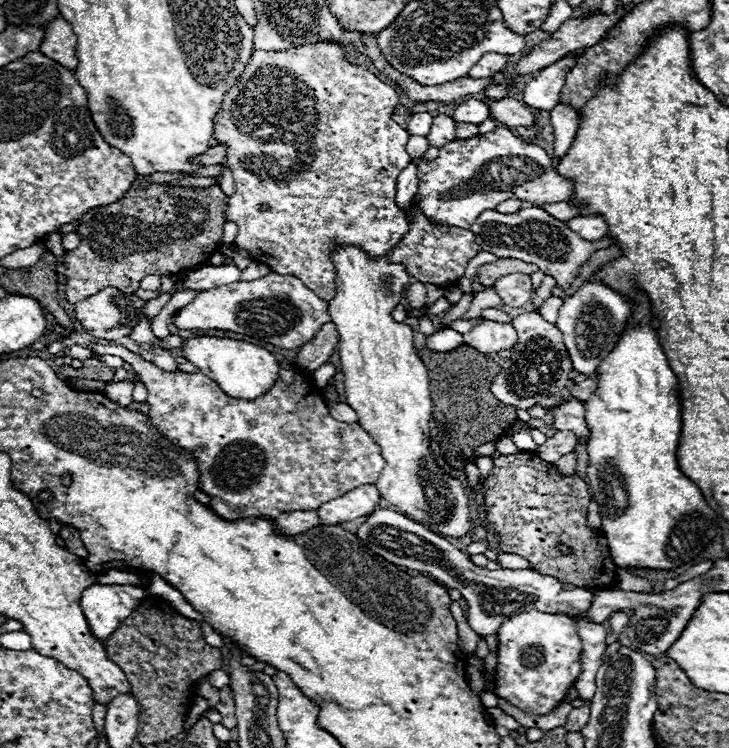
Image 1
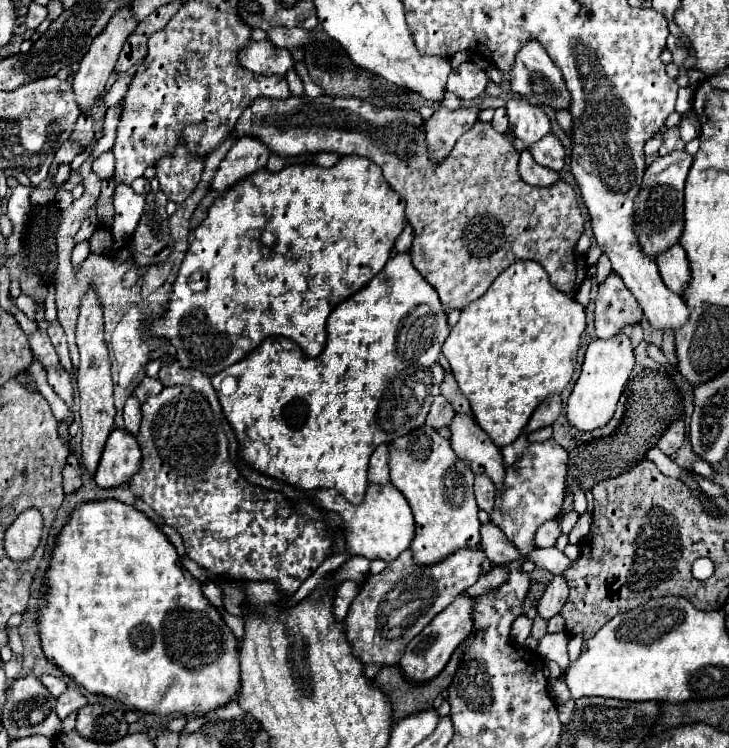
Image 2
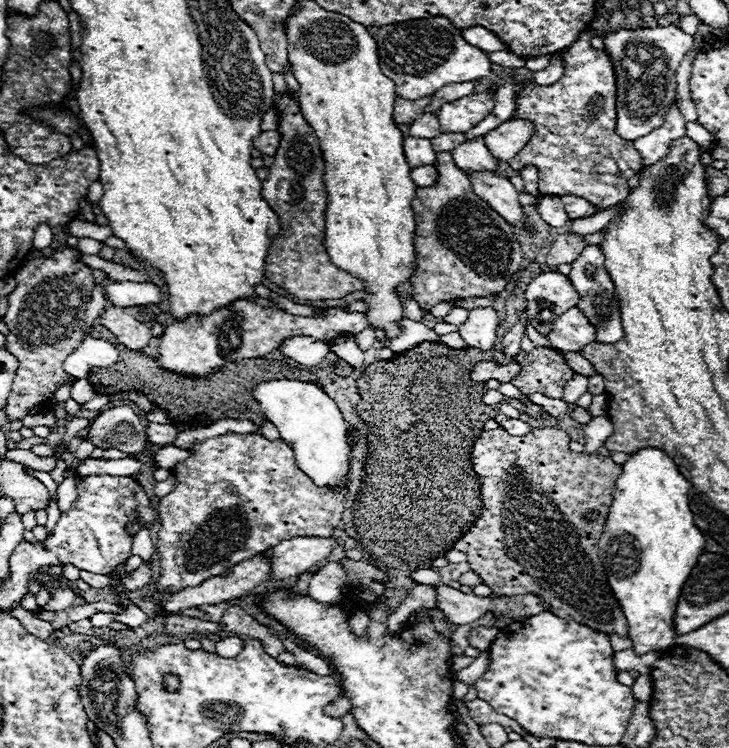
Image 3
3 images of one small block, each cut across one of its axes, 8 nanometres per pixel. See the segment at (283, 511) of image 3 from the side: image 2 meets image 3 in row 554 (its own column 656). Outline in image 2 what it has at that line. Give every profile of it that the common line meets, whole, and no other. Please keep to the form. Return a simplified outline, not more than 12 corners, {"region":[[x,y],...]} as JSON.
{"region":[[686,150],[656,158],[634,200],[636,236],[654,258],[680,240]]}

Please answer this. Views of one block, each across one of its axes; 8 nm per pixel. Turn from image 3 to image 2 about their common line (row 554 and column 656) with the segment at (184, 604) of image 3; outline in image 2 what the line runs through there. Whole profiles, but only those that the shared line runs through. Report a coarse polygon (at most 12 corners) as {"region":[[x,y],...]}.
{"region":[[670,246],[656,256],[664,284],[682,294],[690,282],[684,248]]}

